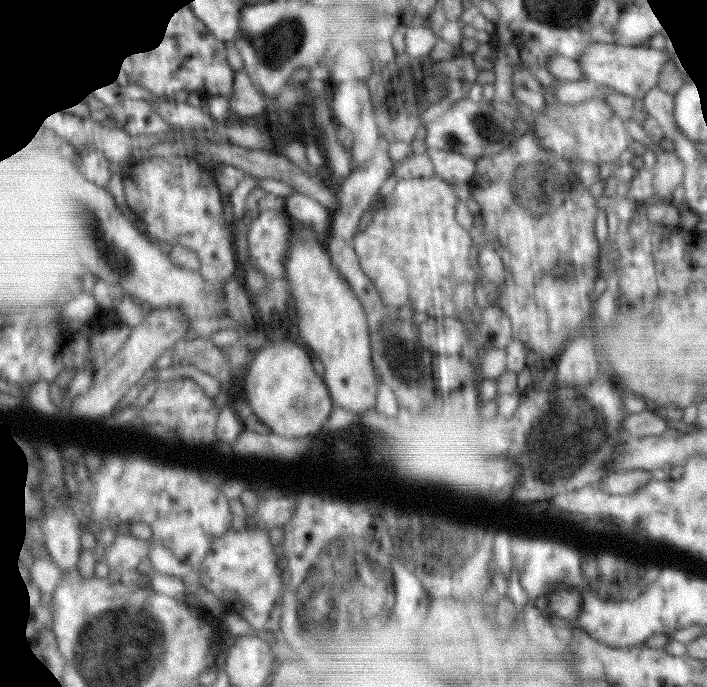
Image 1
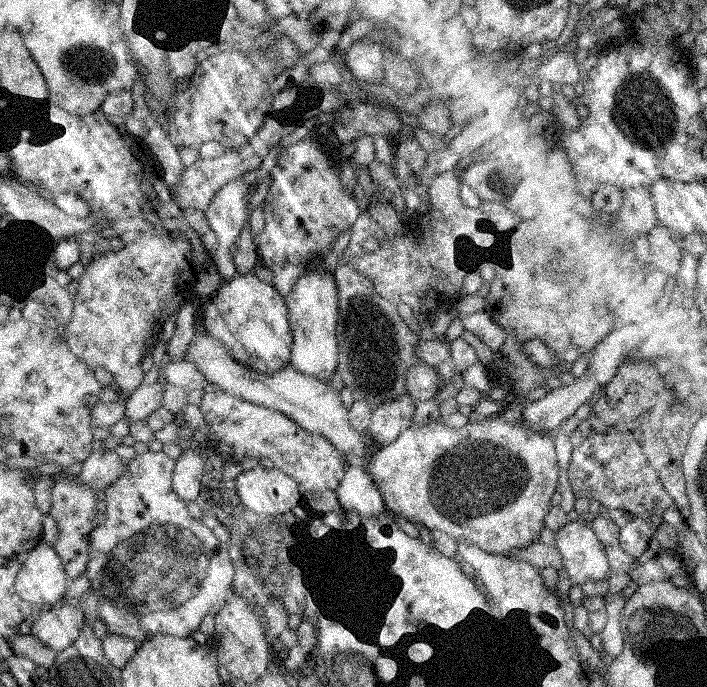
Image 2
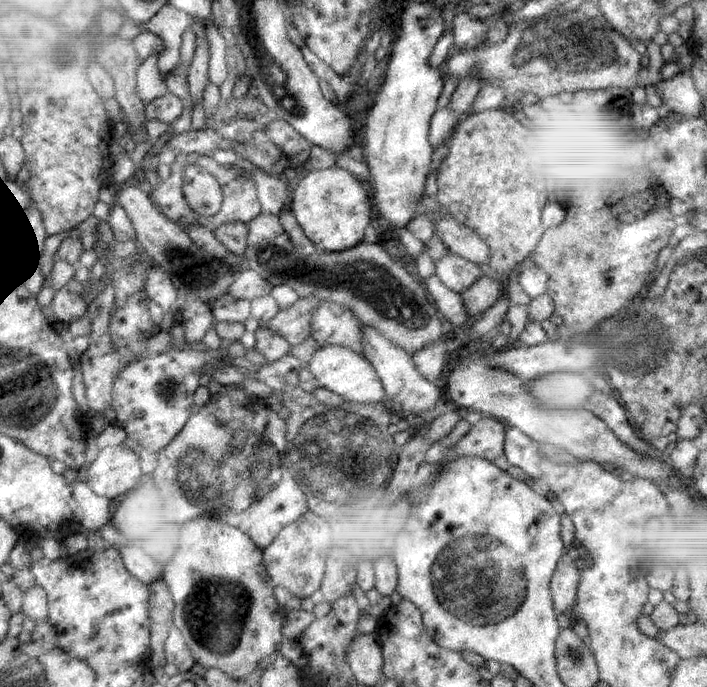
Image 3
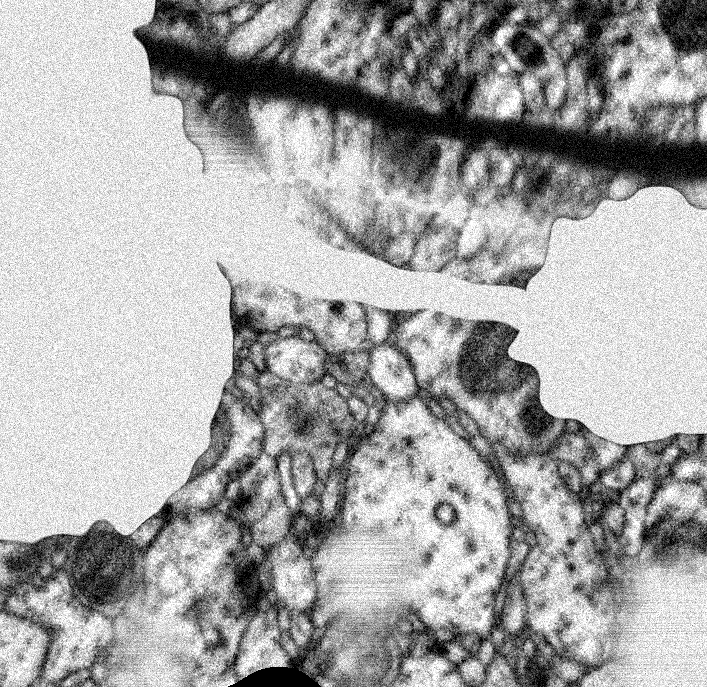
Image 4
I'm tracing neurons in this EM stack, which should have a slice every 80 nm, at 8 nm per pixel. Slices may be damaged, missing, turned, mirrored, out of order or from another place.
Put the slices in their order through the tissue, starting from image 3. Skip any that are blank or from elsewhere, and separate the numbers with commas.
3, 1, 2, 4

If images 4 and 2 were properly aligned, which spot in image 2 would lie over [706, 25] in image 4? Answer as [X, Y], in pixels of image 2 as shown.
[661, 125]

